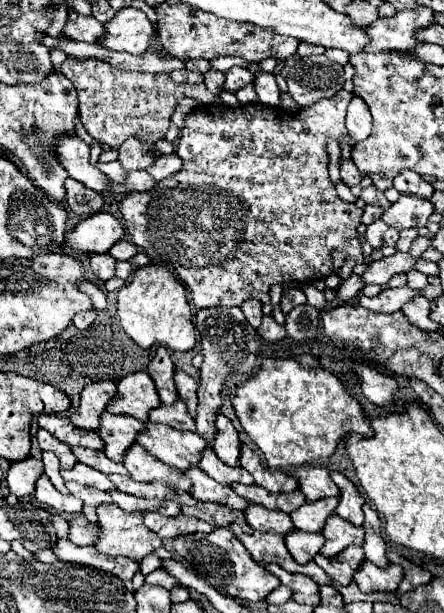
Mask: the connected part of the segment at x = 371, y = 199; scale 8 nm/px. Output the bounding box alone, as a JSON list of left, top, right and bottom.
[360,185,390,211]

